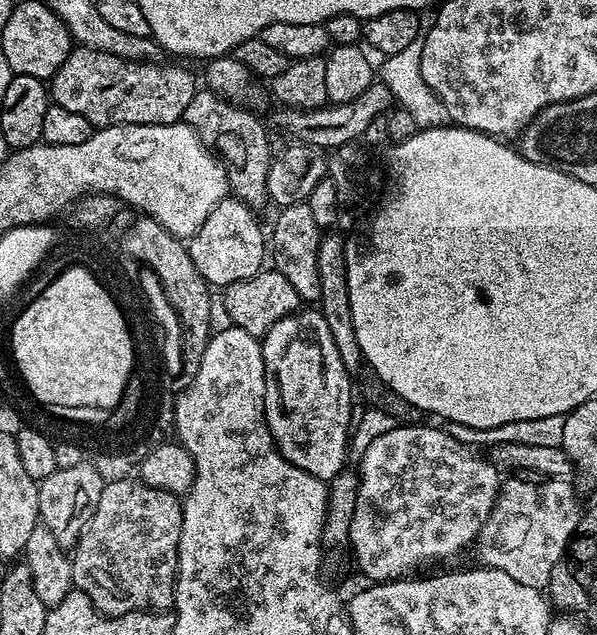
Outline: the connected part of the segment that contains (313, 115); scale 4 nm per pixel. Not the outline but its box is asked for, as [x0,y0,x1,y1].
[273,83,391,151]

